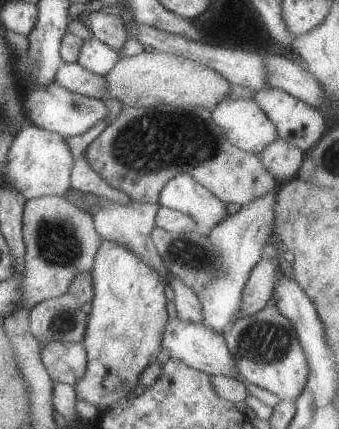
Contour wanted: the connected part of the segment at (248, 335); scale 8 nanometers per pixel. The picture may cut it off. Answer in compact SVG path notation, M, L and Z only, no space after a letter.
M265 306L251 316L237 318L229 332L223 333L223 340L235 358L237 375L242 382L264 389L280 400L295 400L301 394L307 382L307 362L291 322L275 306Z

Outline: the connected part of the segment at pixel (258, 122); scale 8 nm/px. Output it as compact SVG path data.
M224 99L219 102L210 112L211 119L221 130L224 137L233 147L243 150L243 152L251 152L259 156L265 146L269 146L273 140L277 140L276 130L273 124L267 119L265 114L257 108L257 104L253 100L231 100Z

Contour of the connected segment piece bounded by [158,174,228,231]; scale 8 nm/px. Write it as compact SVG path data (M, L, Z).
M177 174L169 178L158 196L160 206L191 216L202 231L213 228L228 216L226 205L189 174Z

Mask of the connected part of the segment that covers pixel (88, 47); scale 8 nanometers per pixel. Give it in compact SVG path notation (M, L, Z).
M92 37L81 42L79 55L75 62L88 72L103 76L105 72L109 72L115 66L117 60L119 60L119 56L113 48L105 46L103 42L99 42L99 40Z

